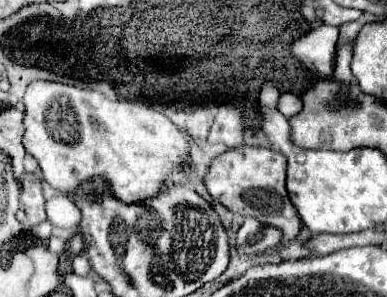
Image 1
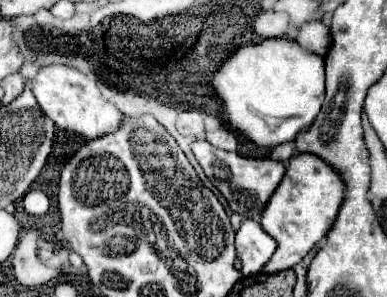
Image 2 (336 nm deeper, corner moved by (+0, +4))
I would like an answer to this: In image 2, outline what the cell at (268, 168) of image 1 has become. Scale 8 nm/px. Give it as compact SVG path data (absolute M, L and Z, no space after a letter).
M194 141L192 143L192 153L196 155L204 175L224 195L230 209L234 213L240 213L244 219L254 219L254 221L260 219L262 209L266 207L268 199L272 197L272 193L276 191L276 187L280 185L280 181L284 177L284 165L280 161L240 157L238 153L218 149L218 147L210 145L208 141Z

